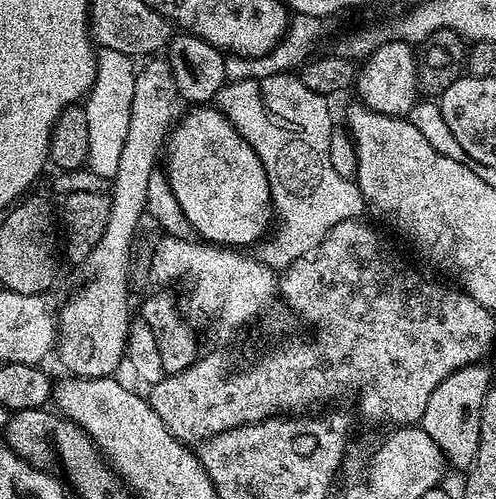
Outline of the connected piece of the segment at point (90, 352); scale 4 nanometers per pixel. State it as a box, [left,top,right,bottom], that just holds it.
[56,57,178,379]

